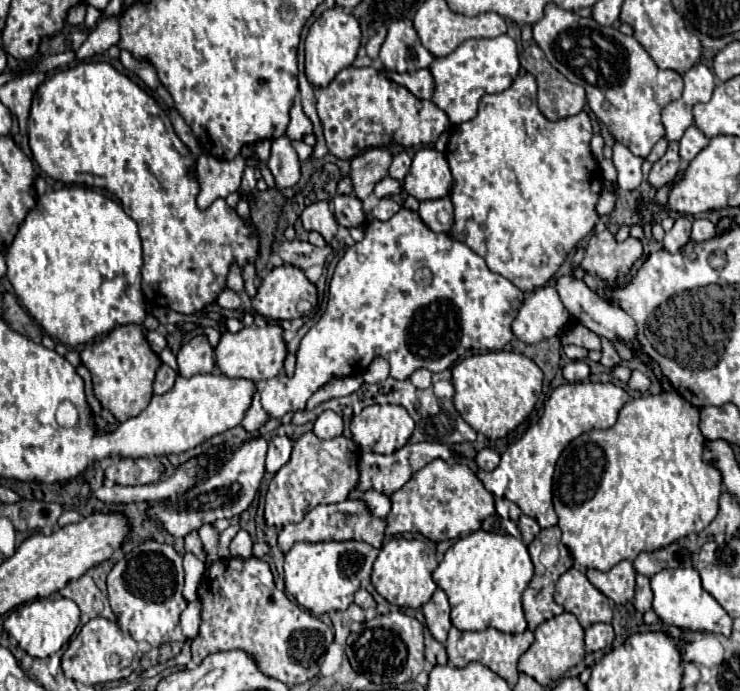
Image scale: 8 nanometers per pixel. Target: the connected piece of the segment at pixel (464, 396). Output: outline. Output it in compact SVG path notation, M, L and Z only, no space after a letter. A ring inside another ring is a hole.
M497 350L477 354L461 360L451 368L455 396L453 404L461 418L475 430L485 434L489 440L497 440L515 430L533 410L539 394L543 372L527 356L511 350Z

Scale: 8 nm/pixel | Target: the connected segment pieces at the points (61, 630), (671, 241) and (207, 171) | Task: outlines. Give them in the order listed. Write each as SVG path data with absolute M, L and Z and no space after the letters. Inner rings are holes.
M39 598L33 600L29 604L23 604L19 608L15 608L3 622L3 628L19 642L19 646L35 658L47 658L53 656L75 632L75 628L79 626L79 608L73 600L67 598Z
M679 216L675 220L675 226L665 234L663 248L669 250L671 254L675 254L689 242L689 236L691 236L691 220L687 216Z
M201 154L197 158L197 178L201 182L201 192L197 196L199 208L207 208L213 200L237 192L241 186L245 166L247 164L243 156L225 162L209 158L209 154Z

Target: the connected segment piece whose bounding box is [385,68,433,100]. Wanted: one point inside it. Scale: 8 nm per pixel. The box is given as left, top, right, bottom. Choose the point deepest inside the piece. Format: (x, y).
(420, 83)

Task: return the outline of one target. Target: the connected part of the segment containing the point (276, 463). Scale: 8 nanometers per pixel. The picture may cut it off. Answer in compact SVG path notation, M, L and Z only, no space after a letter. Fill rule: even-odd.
M275 436L269 442L269 452L267 452L267 462L265 462L267 472L275 474L283 464L287 464L287 460L291 456L291 448L293 448L293 438Z

